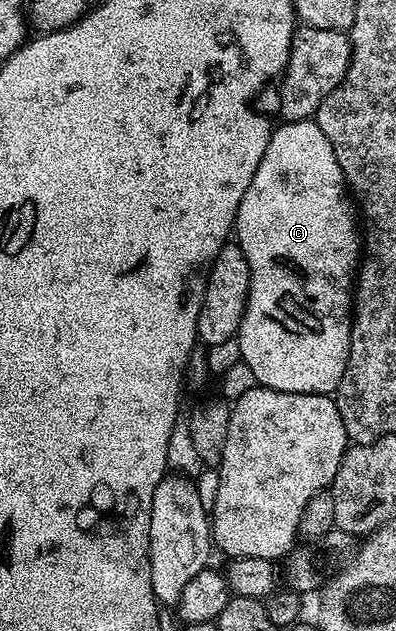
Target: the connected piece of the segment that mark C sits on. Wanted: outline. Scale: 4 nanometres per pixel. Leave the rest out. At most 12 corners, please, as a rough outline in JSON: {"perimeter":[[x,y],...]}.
{"perimeter":[[311,119],[241,197],[237,336],[261,387],[331,395],[361,227]]}

